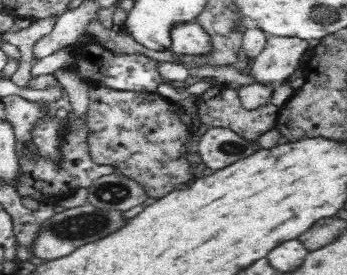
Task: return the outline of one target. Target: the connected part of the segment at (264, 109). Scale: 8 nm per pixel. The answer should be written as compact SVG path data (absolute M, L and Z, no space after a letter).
M215 86L209 87L203 94L196 97L196 106L198 107L197 116L201 124L213 127L225 127L235 133L240 138L248 142L257 143L261 134L273 130L276 126L276 120L280 107L269 103L260 106L255 110L247 110L243 107L238 91L233 86Z

